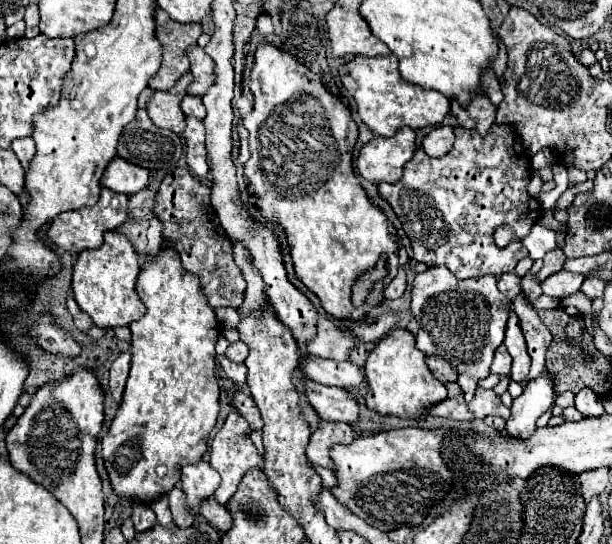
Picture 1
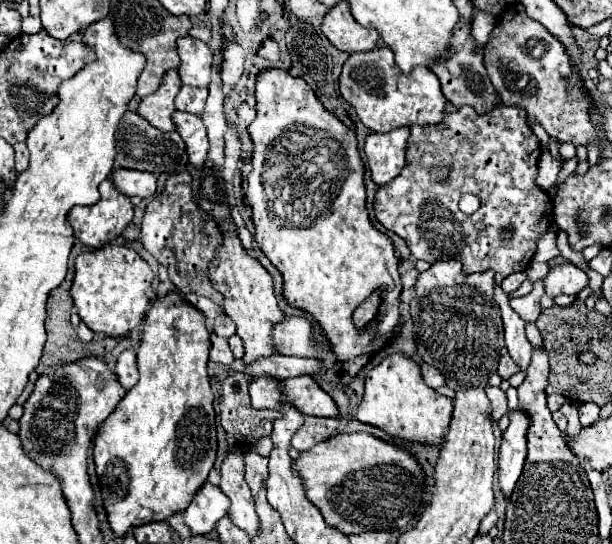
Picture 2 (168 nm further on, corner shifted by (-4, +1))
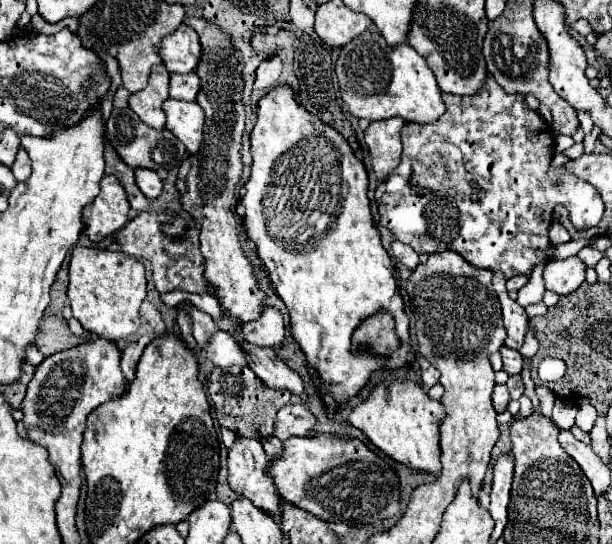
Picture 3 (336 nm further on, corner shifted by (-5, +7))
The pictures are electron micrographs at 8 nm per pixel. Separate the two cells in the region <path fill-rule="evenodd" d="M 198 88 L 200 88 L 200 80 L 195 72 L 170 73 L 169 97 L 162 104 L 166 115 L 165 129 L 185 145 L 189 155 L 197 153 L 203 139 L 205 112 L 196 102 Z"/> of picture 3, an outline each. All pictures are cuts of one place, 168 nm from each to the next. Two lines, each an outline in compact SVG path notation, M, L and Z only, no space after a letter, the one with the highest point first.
M195 72L170 73L169 96L172 99L196 102L198 88L200 88L200 80Z
M168 97L162 104L166 115L165 129L185 145L188 154L195 154L201 146L205 112L197 102Z

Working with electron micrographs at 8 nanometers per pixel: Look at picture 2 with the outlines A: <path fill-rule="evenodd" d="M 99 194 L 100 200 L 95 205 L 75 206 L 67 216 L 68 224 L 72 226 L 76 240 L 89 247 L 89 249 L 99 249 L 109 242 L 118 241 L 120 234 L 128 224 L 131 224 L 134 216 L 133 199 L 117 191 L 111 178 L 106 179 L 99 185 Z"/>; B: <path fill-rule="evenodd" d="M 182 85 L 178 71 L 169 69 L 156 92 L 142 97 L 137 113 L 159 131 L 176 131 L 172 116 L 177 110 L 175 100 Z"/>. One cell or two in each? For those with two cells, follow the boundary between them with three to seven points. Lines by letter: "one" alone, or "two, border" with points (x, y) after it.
A: one
B: one

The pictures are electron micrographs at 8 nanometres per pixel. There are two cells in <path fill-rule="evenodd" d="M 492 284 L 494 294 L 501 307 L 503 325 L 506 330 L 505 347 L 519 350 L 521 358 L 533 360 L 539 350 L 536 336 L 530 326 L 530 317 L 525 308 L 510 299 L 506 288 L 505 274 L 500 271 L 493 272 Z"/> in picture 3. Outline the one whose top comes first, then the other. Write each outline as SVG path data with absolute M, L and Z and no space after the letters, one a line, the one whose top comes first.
M494 271L492 284L494 294L496 294L497 300L499 300L503 325L506 330L504 345L513 350L521 350L528 328L531 327L530 317L527 316L525 308L521 308L521 305L518 305L515 300L510 299L504 273Z
M532 327L528 328L528 333L526 333L525 341L523 342L522 349L519 350L521 358L533 360L534 355L537 354L539 350L539 344L536 336L533 332Z

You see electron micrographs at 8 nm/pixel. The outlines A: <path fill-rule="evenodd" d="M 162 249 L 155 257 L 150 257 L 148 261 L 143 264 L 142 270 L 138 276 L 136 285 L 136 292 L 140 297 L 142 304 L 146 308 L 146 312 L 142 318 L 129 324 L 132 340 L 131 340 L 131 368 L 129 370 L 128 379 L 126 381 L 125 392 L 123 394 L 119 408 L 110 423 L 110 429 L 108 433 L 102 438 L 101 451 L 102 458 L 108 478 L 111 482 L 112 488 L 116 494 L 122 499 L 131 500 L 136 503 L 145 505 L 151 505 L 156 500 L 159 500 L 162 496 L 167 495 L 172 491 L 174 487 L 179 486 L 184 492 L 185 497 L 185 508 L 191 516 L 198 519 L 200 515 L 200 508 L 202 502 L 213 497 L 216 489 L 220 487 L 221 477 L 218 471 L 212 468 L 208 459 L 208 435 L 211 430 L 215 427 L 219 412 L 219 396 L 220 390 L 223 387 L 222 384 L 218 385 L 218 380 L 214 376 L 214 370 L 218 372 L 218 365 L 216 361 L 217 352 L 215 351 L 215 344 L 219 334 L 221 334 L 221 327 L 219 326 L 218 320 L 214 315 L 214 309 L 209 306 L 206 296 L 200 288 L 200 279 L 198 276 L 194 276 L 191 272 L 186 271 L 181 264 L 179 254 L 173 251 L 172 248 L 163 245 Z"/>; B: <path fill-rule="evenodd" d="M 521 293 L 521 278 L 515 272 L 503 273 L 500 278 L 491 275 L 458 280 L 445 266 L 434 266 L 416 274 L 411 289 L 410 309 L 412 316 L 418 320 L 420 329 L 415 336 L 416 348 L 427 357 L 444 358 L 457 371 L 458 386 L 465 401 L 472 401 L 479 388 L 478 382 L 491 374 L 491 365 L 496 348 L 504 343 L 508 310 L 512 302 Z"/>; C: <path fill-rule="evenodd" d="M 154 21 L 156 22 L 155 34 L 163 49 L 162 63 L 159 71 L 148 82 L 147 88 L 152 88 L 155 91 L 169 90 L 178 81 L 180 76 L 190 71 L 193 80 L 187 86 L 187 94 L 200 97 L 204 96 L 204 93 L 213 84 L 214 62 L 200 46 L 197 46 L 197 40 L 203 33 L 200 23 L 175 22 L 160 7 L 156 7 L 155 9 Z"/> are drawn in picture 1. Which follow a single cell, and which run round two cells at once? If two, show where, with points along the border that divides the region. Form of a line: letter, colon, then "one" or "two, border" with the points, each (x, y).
A: two, border (207, 456), (205, 455), (194, 463), (185, 464), (180, 469), (178, 485)
B: two, border (497, 279), (497, 288), (511, 302)
C: two, border (196, 45), (191, 45), (185, 51), (185, 56), (189, 62), (189, 70)

